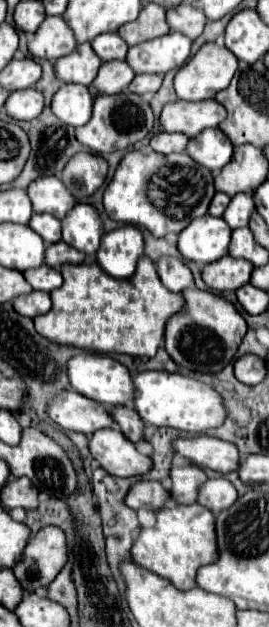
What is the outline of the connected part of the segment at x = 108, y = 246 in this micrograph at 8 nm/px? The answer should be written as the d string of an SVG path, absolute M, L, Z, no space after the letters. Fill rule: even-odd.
M120 226L120 228L116 228L112 232L106 232L102 236L102 246L98 248L96 262L112 278L130 278L134 274L136 262L138 262L138 258L142 254L144 254L144 238L142 238L142 232L136 226Z

